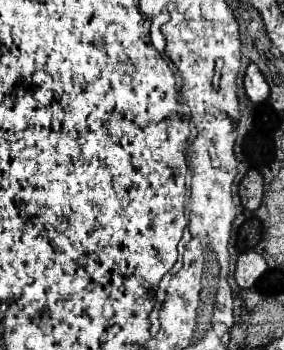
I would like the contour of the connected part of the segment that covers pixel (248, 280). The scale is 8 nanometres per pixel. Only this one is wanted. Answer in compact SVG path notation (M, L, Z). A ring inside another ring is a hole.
M249 251L243 253L237 261L235 267L235 281L241 289L245 287L253 287L257 283L257 279L267 271L267 263L265 259L257 253L257 251Z

